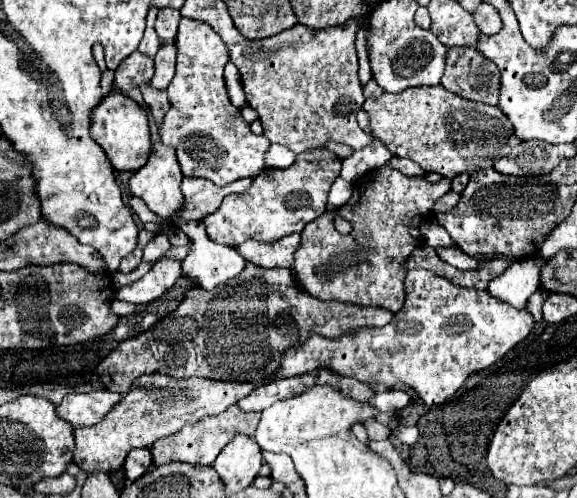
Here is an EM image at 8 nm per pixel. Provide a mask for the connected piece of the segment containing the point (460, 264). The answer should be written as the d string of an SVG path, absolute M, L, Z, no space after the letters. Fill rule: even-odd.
M449 246L449 248L437 248L437 256L443 262L447 262L447 264L459 268L459 270L473 270L473 268L479 266L477 260L473 260L471 256L467 256L465 252L461 252L461 248L453 248L453 246Z

